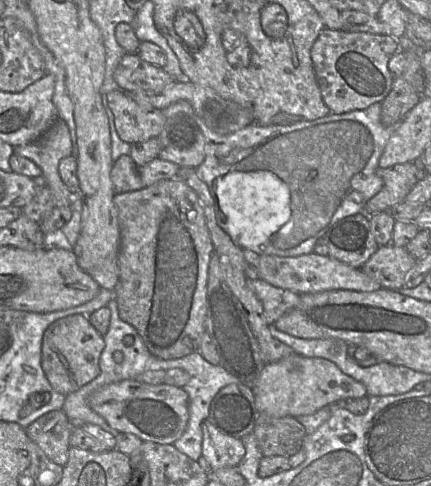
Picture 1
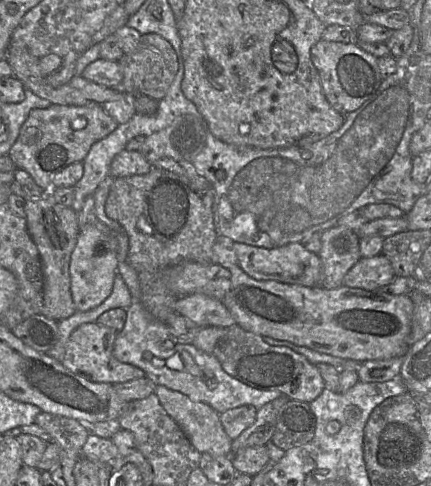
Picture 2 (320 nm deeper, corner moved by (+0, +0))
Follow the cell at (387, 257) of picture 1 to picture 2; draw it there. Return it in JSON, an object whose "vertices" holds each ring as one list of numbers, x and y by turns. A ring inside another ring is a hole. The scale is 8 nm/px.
{"vertices":[[379,254,361,258,344,276,342,285,366,291,375,291,390,284,395,278,388,258]]}

